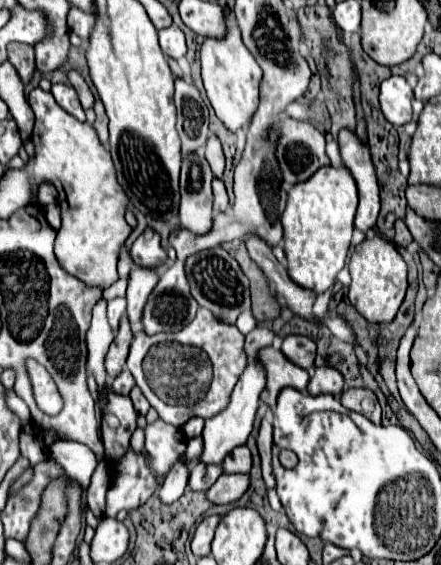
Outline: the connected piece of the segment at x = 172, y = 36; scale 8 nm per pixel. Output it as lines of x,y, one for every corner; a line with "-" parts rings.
172,25
166,29
158,31
158,39
160,39
160,47
164,51
164,55
172,57
172,59
180,59
186,55
186,39
180,27

